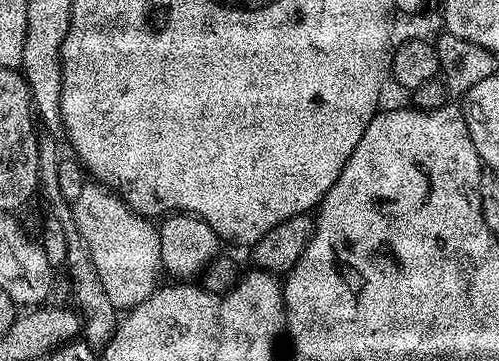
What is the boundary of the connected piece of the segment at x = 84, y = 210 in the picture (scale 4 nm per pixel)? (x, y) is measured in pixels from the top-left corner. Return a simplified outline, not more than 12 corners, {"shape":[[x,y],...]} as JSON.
{"shape":[[88,182],[71,204],[112,305],[160,286],[158,226]]}

